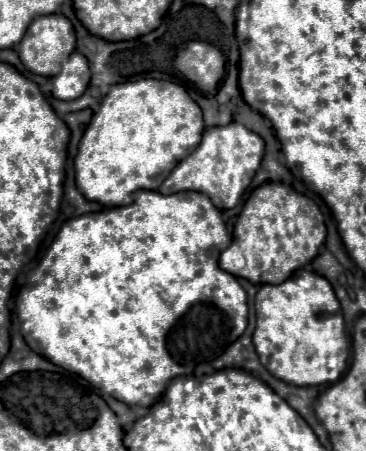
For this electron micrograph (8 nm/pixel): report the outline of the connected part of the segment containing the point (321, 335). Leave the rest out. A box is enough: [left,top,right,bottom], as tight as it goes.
[254,272,348,386]

